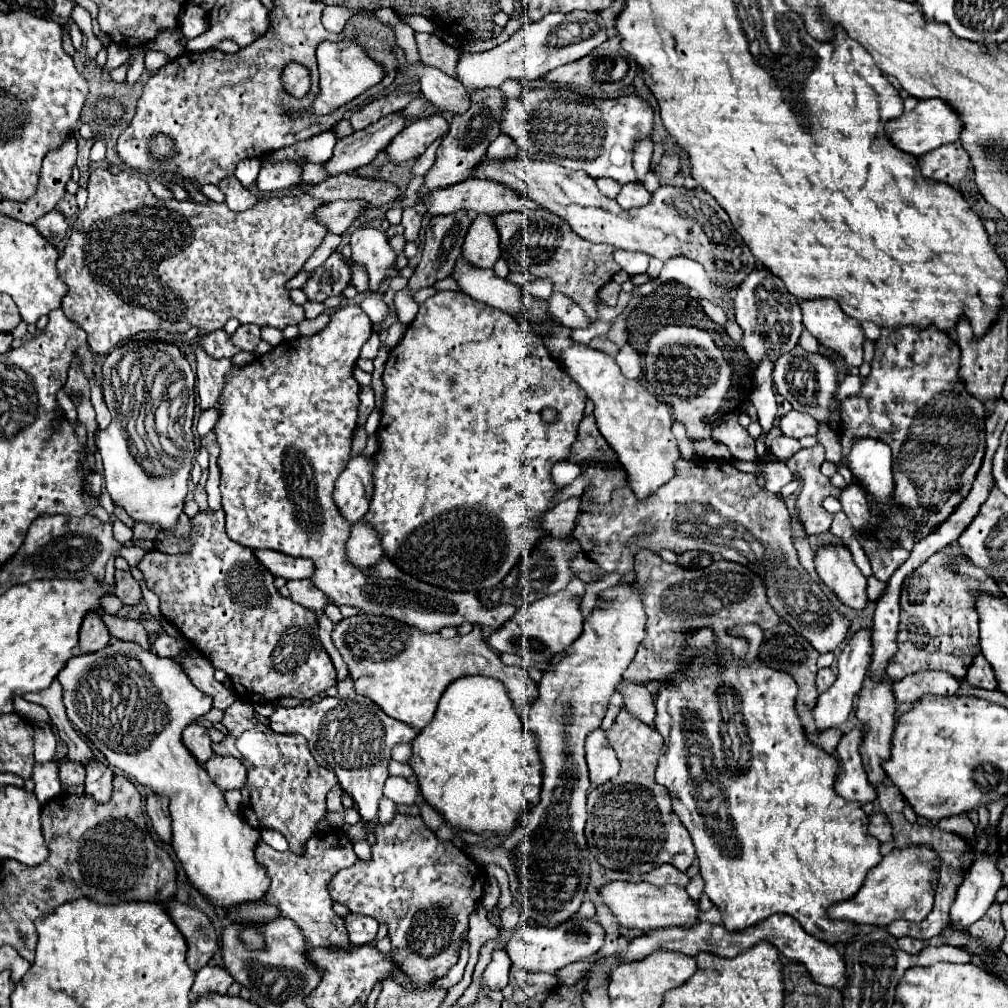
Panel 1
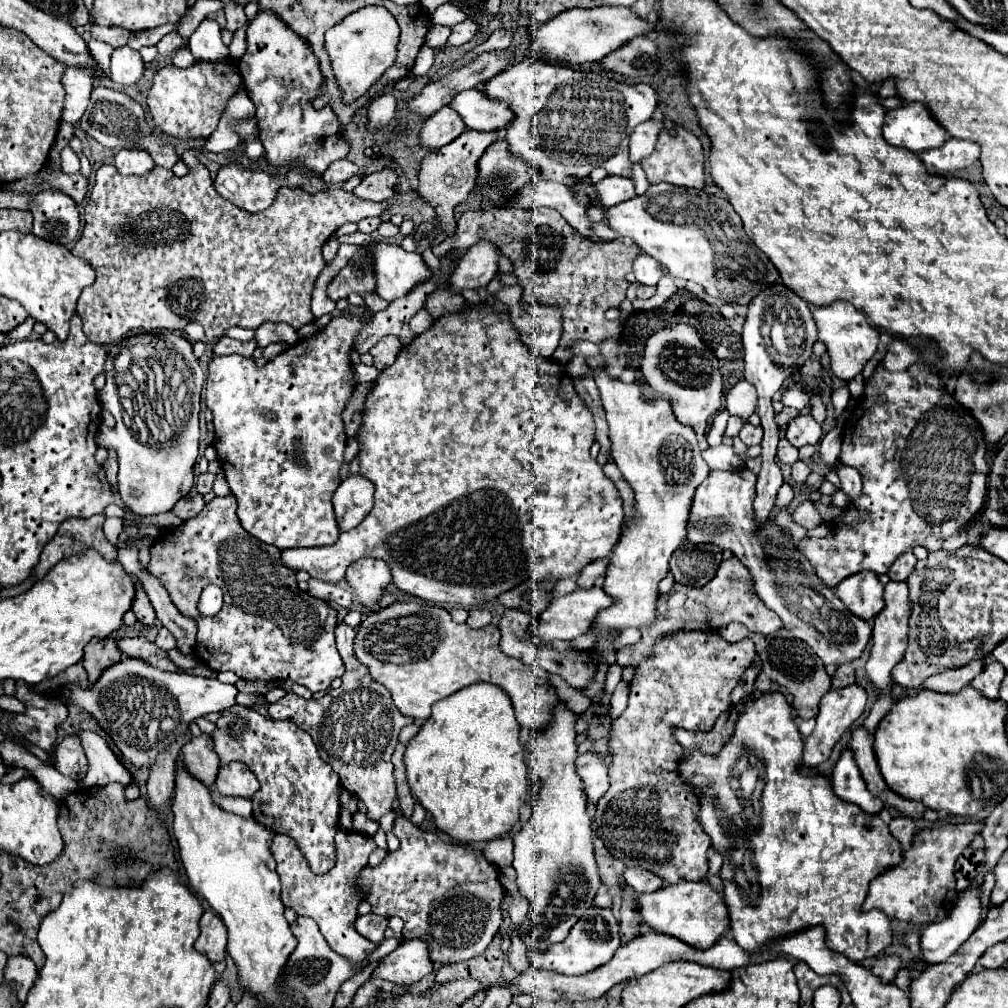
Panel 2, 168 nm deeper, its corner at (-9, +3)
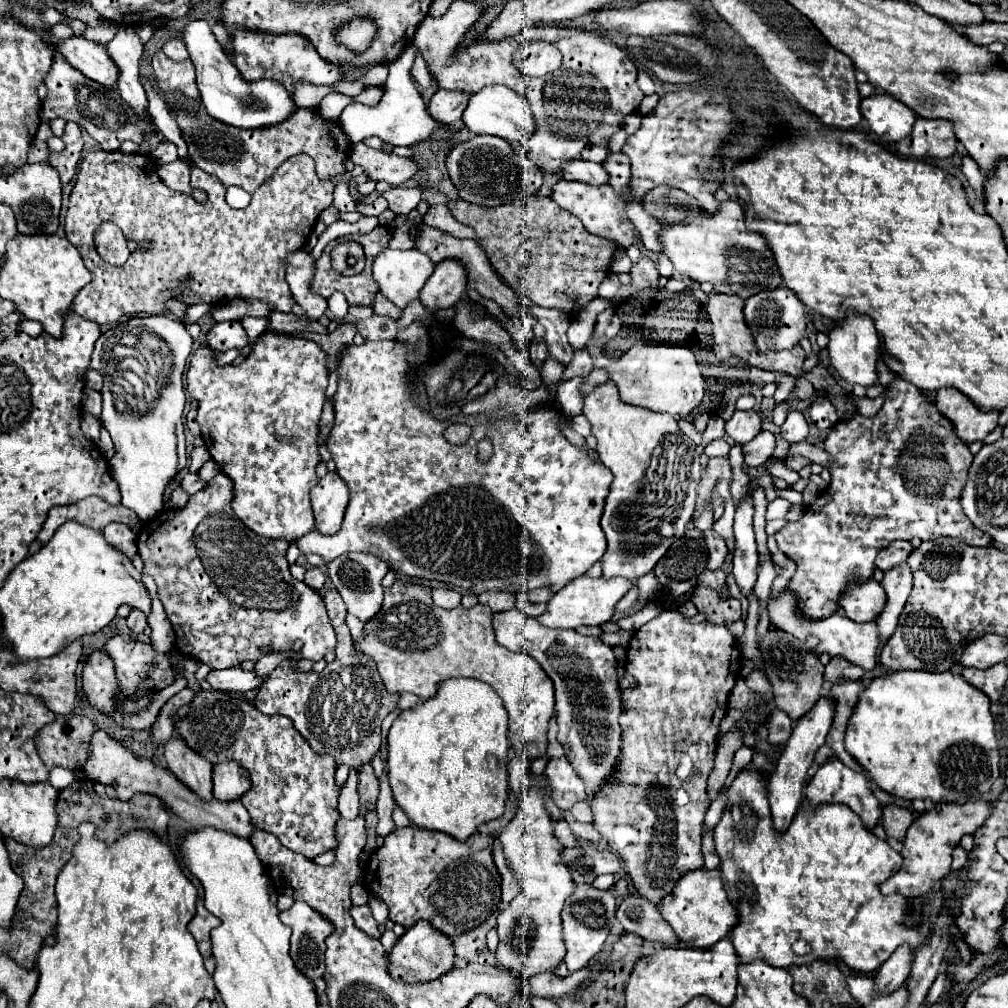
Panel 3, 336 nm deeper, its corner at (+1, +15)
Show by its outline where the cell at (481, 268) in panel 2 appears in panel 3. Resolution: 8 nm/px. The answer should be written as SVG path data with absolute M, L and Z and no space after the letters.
M445 260L445 264L435 266L435 272L419 292L419 300L431 314L435 314L437 310L455 306L463 298L463 292L465 272L461 272L461 264Z

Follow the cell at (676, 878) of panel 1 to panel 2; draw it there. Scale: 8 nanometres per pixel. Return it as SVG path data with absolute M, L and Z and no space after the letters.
M627 868L625 874L623 874L623 880L625 880L625 884L633 886L637 894L641 894L641 892L653 892L659 886L665 886L667 884L655 872L643 870L643 868Z

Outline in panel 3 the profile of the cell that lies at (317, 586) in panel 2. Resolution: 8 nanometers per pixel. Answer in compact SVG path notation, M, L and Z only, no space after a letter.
M307 568L307 572L305 572L305 584L307 586L311 586L313 590L323 590L323 586L325 586L325 574L323 574L323 570L321 568Z

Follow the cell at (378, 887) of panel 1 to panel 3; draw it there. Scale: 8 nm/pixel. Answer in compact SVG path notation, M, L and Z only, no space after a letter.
M405 826L391 832L385 838L383 848L379 848L367 866L365 884L369 890L379 896L389 906L389 920L403 924L405 928L413 926L417 920L429 920L433 928L455 938L467 930L483 924L495 910L501 898L501 876L493 864L493 840L491 834L473 834L467 842L459 842L449 834L439 834L431 830L421 830Z

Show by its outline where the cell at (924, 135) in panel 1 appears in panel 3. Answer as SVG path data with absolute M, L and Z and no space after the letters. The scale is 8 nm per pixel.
M889 94L863 98L861 114L867 120L869 132L875 134L883 144L895 144L909 136L913 130L913 120L917 120L911 108Z

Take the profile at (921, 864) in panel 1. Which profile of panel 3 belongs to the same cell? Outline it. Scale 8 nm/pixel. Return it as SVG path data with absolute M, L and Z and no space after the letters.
M965 802L965 804L935 804L931 810L923 812L911 824L907 838L903 840L905 850L903 864L909 864L909 872L901 868L885 884L881 884L883 894L903 894L905 898L927 896L951 870L953 848L965 834L975 834L975 830L991 816L991 802Z

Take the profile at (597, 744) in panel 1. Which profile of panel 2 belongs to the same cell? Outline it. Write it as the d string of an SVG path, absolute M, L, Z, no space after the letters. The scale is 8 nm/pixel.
M585 752L575 762L579 764L579 776L583 776L583 784L587 788L589 804L597 802L609 790L609 766L611 756L601 756L597 752Z

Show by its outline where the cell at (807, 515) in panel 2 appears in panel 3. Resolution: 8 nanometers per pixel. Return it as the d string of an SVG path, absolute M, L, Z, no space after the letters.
M775 498L769 506L767 506L767 520L775 520L775 518L785 518L785 514L789 512L791 502L785 498Z

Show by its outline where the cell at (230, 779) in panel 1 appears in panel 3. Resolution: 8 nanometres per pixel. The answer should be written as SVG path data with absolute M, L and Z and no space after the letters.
M221 762L213 766L213 796L215 800L239 800L249 792L251 780L249 772L237 762Z

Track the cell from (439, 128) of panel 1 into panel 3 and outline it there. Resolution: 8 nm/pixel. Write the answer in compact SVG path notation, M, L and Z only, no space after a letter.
M437 90L429 100L429 114L441 124L453 124L461 120L461 114L467 106L469 92L451 92L451 90Z

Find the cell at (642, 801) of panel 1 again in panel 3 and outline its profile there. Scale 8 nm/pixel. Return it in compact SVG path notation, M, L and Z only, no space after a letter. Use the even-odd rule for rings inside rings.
M663 610L657 618L649 620L645 626L641 626L633 638L631 644L627 646L627 664L625 670L637 678L639 686L633 690L623 690L623 702L625 702L625 712L621 714L621 728L623 728L623 744L621 744L621 762L613 774L613 780L607 782L603 786L603 790L599 794L593 796L591 806L593 806L593 814L595 814L595 828L605 836L605 840L609 842L609 846L619 854L619 858L625 864L625 872L631 876L631 882L635 886L635 890L639 892L641 898L653 902L655 906L661 904L661 900L671 892L671 888L675 888L675 884L679 882L679 878L687 872L699 870L703 868L703 854L701 854L701 832L703 832L703 818L705 812L709 808L709 800L707 800L707 776L713 770L715 764L715 738L717 738L717 730L719 724L723 720L723 716L727 714L727 698L731 694L731 688L735 686L737 674L739 674L739 666L741 666L741 654L737 650L737 642L735 638L729 634L729 630L725 626L715 626L711 622L701 622L701 624L691 624L687 620L685 614L681 614L679 610ZM677 790L681 790L681 804L677 802Z

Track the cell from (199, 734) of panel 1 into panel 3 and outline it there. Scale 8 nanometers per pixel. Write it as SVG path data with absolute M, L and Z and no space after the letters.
M171 738L165 744L165 760L167 760L169 772L177 776L177 780L181 780L187 788L191 788L201 800L213 798L211 764L205 758L195 756L195 752L191 748L185 748L181 740Z

